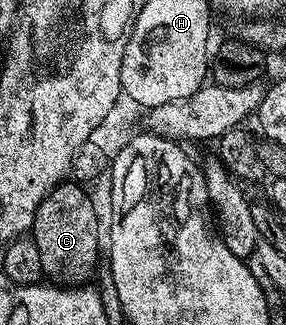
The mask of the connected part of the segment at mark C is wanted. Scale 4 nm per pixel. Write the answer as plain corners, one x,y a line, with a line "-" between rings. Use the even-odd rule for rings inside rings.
65,180
55,186
38,204
32,221
30,237
38,244
42,255
42,268
53,283
69,288
79,287
96,270
96,261
101,261
98,246
98,219
94,216
88,190
73,180

